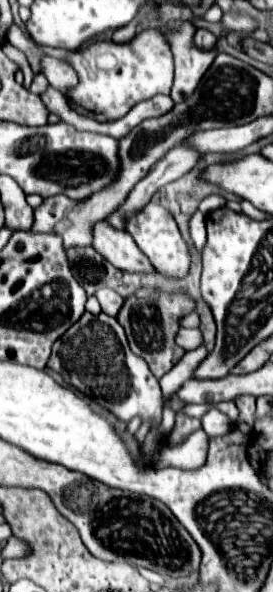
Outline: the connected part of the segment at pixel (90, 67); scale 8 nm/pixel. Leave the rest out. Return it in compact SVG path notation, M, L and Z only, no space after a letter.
M143 29L123 45L111 39L95 41L85 49L67 53L65 61L79 75L79 83L67 89L69 107L97 121L121 119L135 103L157 93L169 95L173 85L173 55L169 51L169 43L157 29Z

